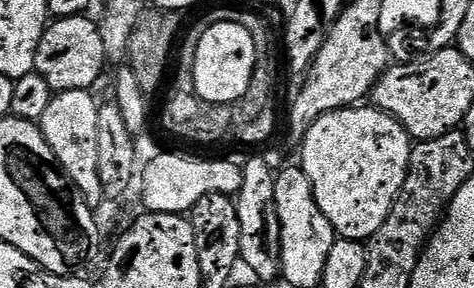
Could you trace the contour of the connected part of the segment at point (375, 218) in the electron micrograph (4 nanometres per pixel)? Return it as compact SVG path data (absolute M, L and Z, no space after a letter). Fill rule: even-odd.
M374 106L337 109L335 112L325 113L312 123L301 147L301 167L313 186L317 206L321 206L321 214L329 218L336 237L367 242L377 234L377 230L381 230L407 177L412 147L413 137L403 129L401 122Z

